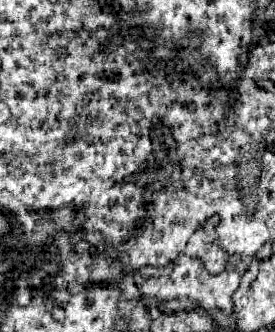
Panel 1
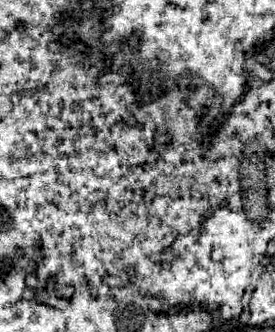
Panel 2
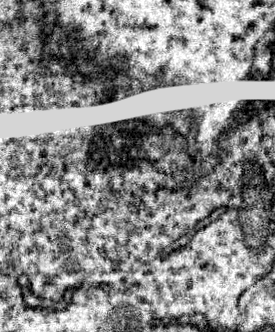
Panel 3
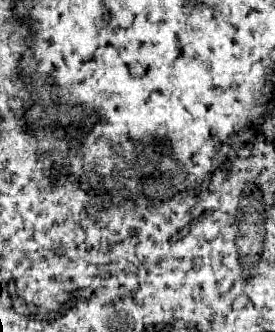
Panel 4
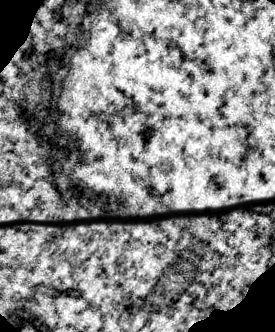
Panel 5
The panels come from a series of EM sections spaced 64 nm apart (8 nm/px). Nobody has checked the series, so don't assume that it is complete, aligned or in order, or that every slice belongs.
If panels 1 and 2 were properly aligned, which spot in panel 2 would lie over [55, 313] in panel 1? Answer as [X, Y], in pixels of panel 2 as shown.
[62, 307]

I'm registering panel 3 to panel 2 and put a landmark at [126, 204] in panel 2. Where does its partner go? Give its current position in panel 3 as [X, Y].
[126, 211]

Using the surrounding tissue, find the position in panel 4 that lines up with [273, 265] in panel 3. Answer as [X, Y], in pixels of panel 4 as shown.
[269, 267]

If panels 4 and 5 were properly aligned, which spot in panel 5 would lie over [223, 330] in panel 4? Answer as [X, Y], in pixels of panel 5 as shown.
[110, 328]

